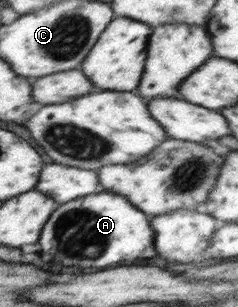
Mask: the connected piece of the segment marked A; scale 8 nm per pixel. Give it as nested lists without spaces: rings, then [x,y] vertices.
[[[115,193],[91,194],[61,205],[51,217],[39,245],[43,251],[55,255],[63,265],[71,267],[109,267],[123,265],[125,261],[139,259],[147,247],[155,243],[155,229],[152,217],[147,217],[138,206],[133,205],[126,196]]]

